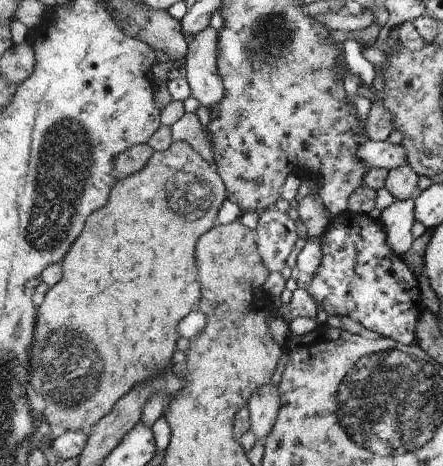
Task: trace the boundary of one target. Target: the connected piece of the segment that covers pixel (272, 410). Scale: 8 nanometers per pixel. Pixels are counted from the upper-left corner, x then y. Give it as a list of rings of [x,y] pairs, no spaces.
[[[269,381],[267,385],[259,387],[247,408],[250,412],[250,429],[253,430],[257,440],[265,439],[276,423],[280,409],[278,386]]]

